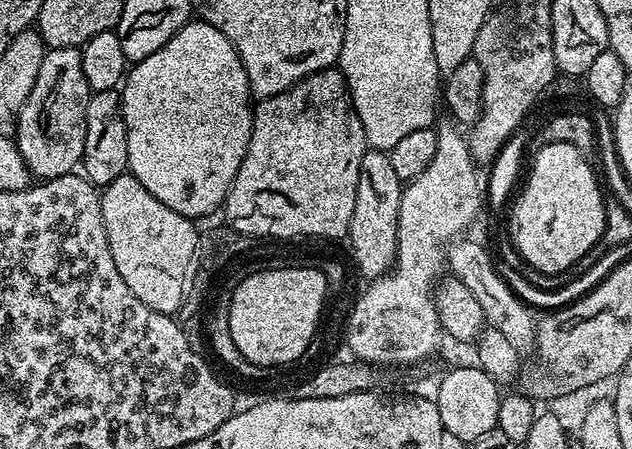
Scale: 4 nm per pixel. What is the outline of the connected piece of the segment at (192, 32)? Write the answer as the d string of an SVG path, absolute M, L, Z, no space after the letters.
M190 21L158 53L131 64L120 91L120 108L128 134L128 171L162 205L200 221L211 211L219 212L230 185L242 165L252 132L253 104L250 102L246 69L230 41L203 21Z

